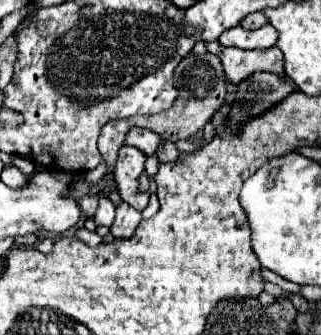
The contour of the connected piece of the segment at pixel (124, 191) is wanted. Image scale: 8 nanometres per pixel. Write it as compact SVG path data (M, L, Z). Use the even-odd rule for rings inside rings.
M123 145L115 165L115 183L119 187L119 195L137 211L143 211L149 201L149 195L139 191L139 177L145 171L145 159L147 155L137 147Z

